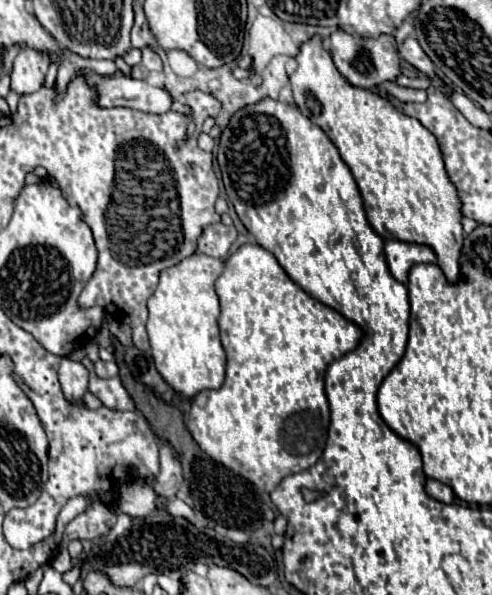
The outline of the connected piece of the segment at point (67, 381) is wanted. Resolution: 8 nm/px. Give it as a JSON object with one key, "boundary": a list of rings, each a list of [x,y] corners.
{"boundary":[[[61,359],[59,383],[63,387],[63,393],[67,395],[67,401],[81,403],[81,397],[87,391],[89,383],[89,369],[83,363]]]}

